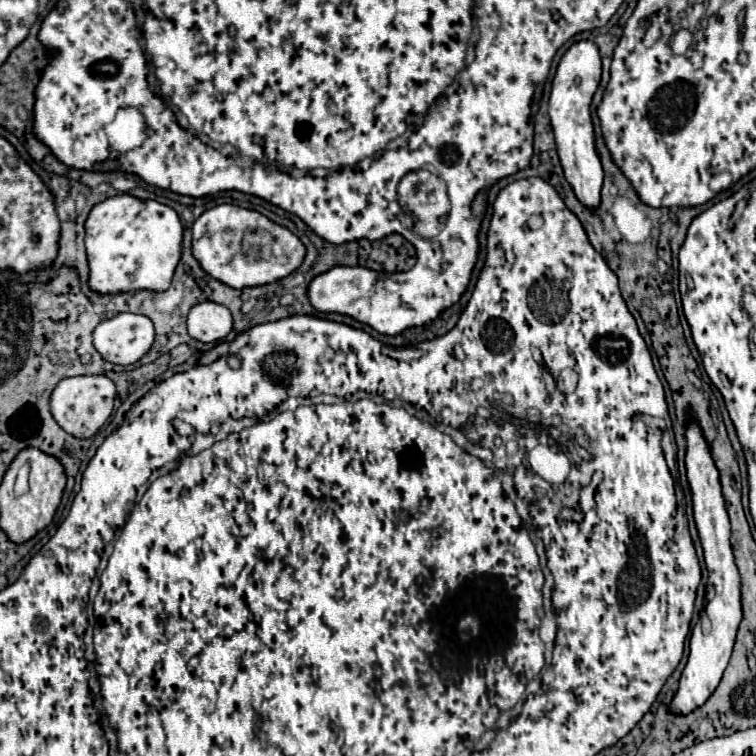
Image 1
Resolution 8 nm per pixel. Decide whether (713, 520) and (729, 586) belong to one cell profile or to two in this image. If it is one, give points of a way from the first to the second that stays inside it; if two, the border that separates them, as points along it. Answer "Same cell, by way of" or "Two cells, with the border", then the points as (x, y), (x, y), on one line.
Same cell, by way of (718, 526)

